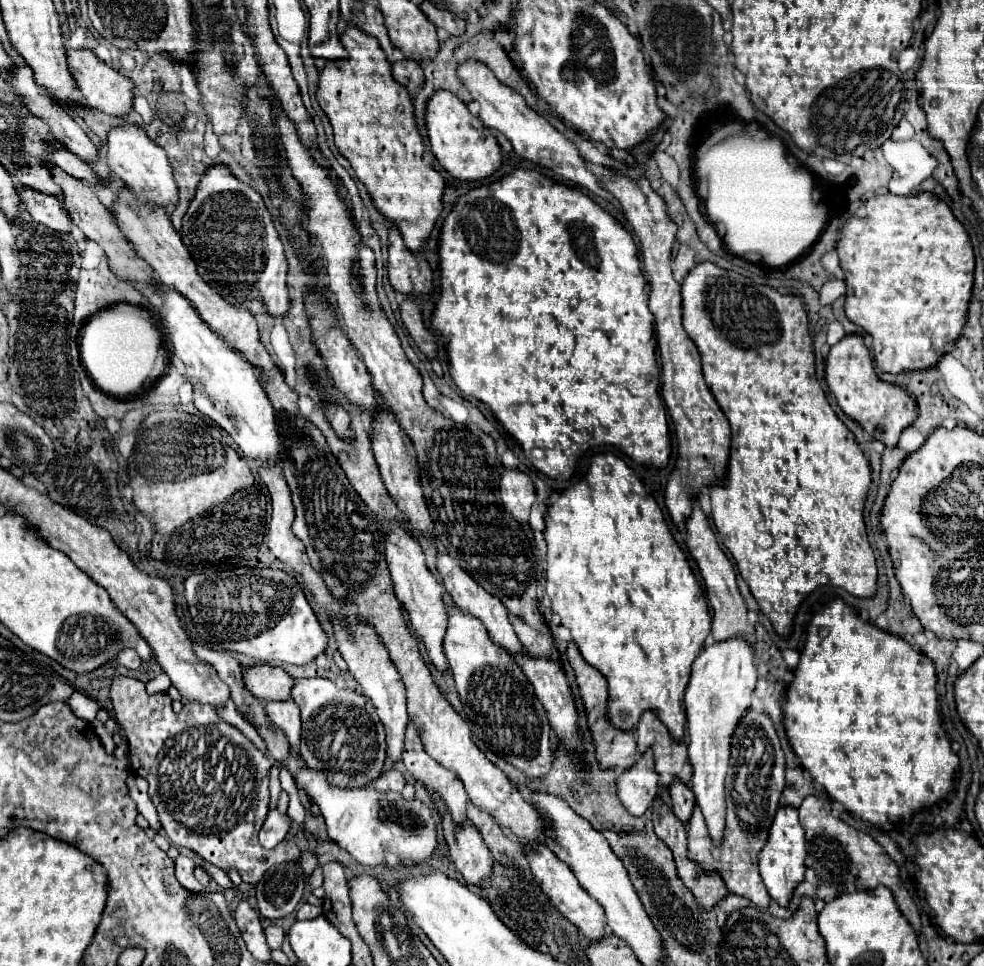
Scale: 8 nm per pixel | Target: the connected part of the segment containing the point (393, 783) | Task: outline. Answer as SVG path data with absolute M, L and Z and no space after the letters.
M393 767L393 769L387 769L373 787L379 789L379 791L397 791L397 793L401 793L405 789L405 783L407 781L405 781L403 773Z

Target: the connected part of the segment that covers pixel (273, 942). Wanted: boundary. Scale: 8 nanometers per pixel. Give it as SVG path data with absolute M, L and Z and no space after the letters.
M267 927L265 929L265 937L267 937L267 943L269 943L271 949L279 949L283 945L285 931L281 927Z

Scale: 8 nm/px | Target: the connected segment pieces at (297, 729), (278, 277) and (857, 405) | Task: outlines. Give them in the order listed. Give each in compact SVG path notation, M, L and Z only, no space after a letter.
M265 701L265 713L269 715L269 719L285 731L285 737L289 739L291 747L299 747L301 741L301 713L299 707L295 705L295 701L287 701L287 703L275 703L275 701Z
M227 165L209 167L183 217L181 239L189 249L199 275L229 293L235 303L263 301L273 319L283 319L291 307L287 293L287 259L263 197L241 183Z
M845 335L839 343L835 343L825 361L825 381L845 415L861 423L873 439L879 439L887 447L895 447L901 431L917 419L917 415L913 415L915 401L903 387L881 381L875 375L869 349L863 347L865 343L861 335Z

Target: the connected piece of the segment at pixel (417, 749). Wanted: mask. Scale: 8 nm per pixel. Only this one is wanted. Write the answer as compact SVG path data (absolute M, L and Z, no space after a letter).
M411 721L407 725L405 735L403 763L415 781L419 781L429 793L439 795L445 811L451 815L451 821L455 825L463 825L467 819L465 817L467 793L459 779L455 779L453 771L441 767L423 751L423 745L419 743L419 735L415 735L415 727L411 727Z

